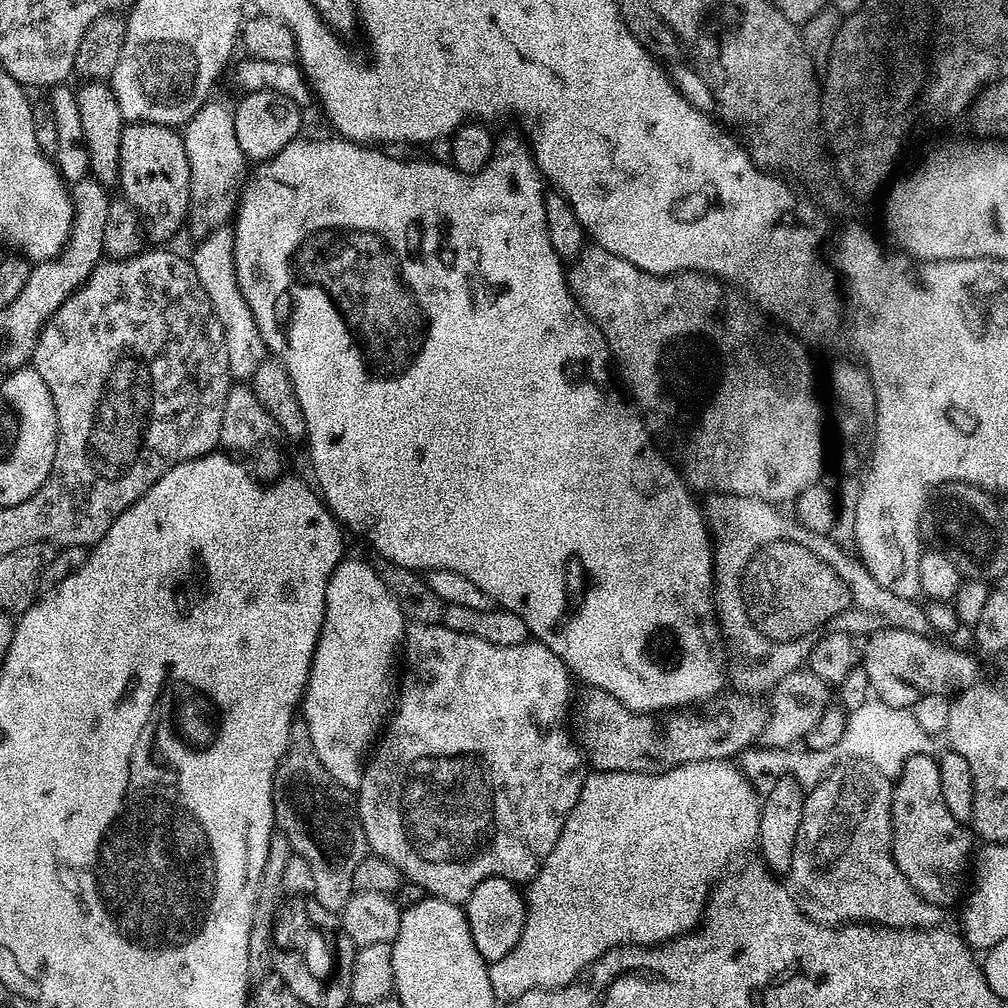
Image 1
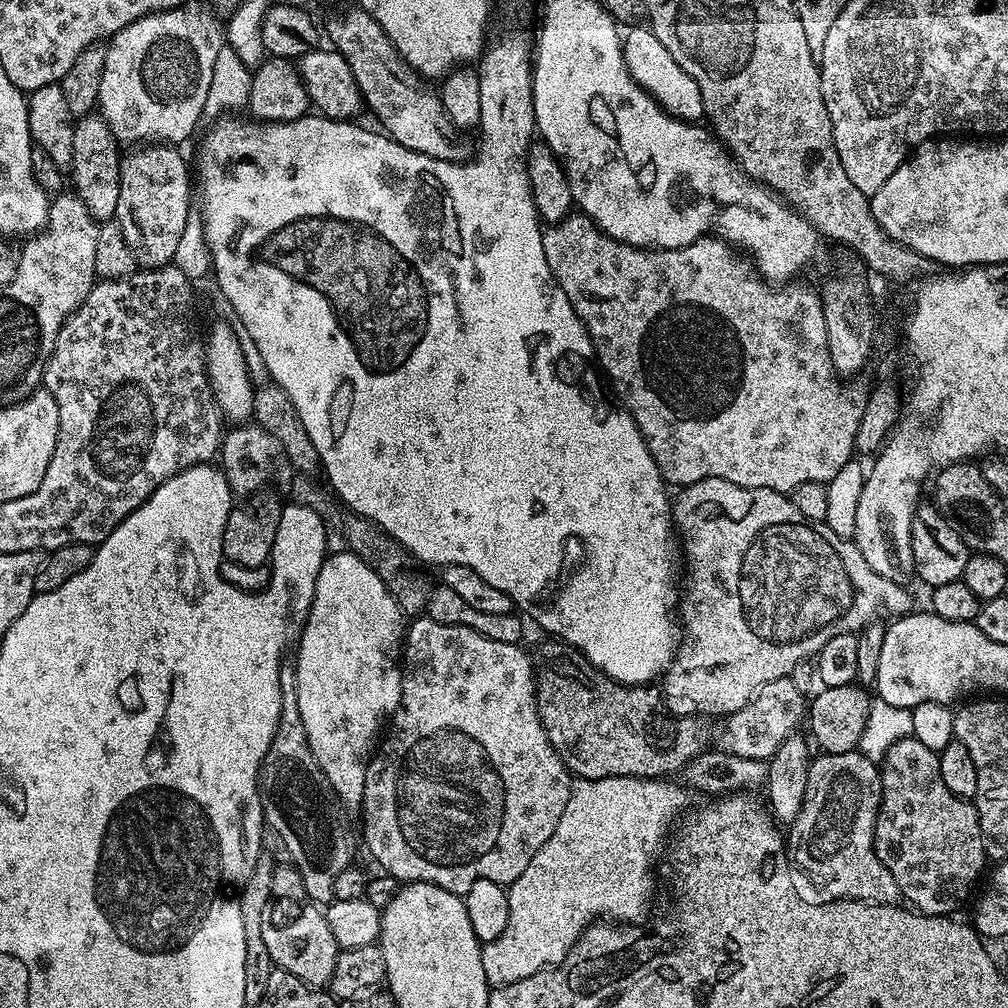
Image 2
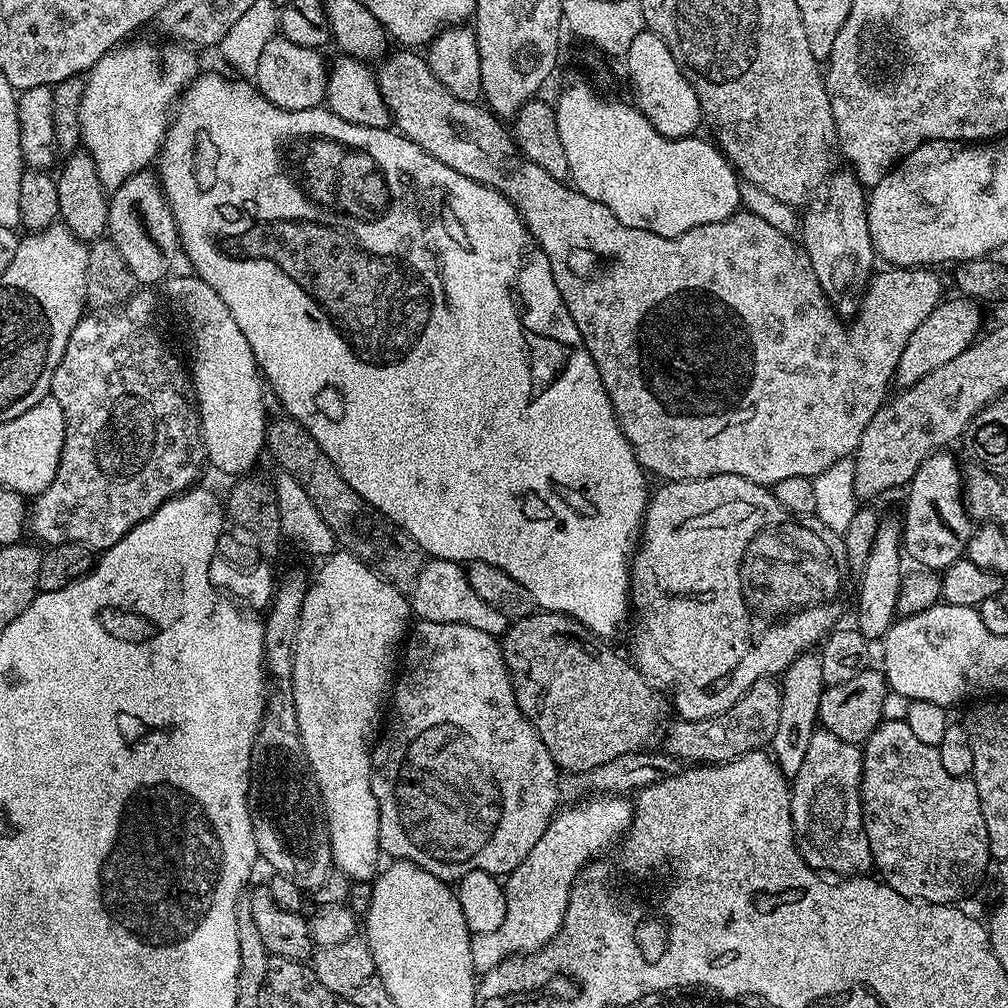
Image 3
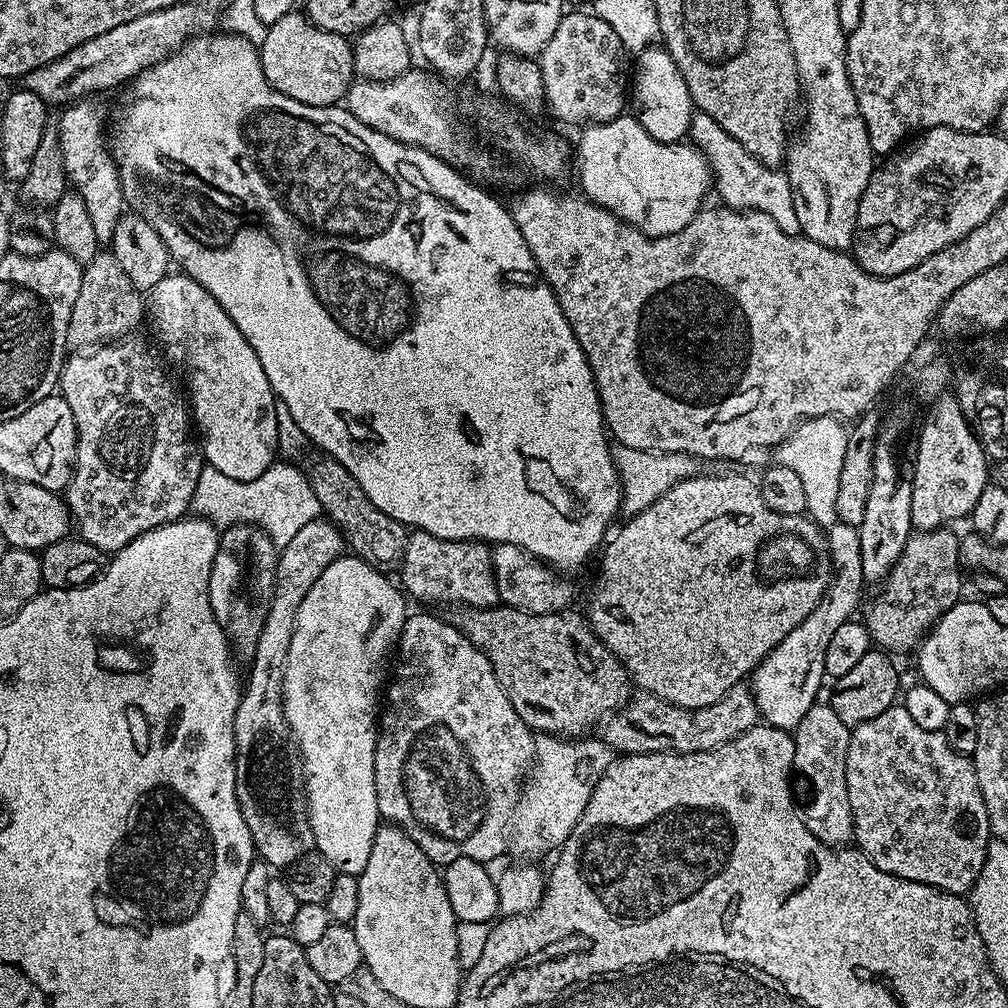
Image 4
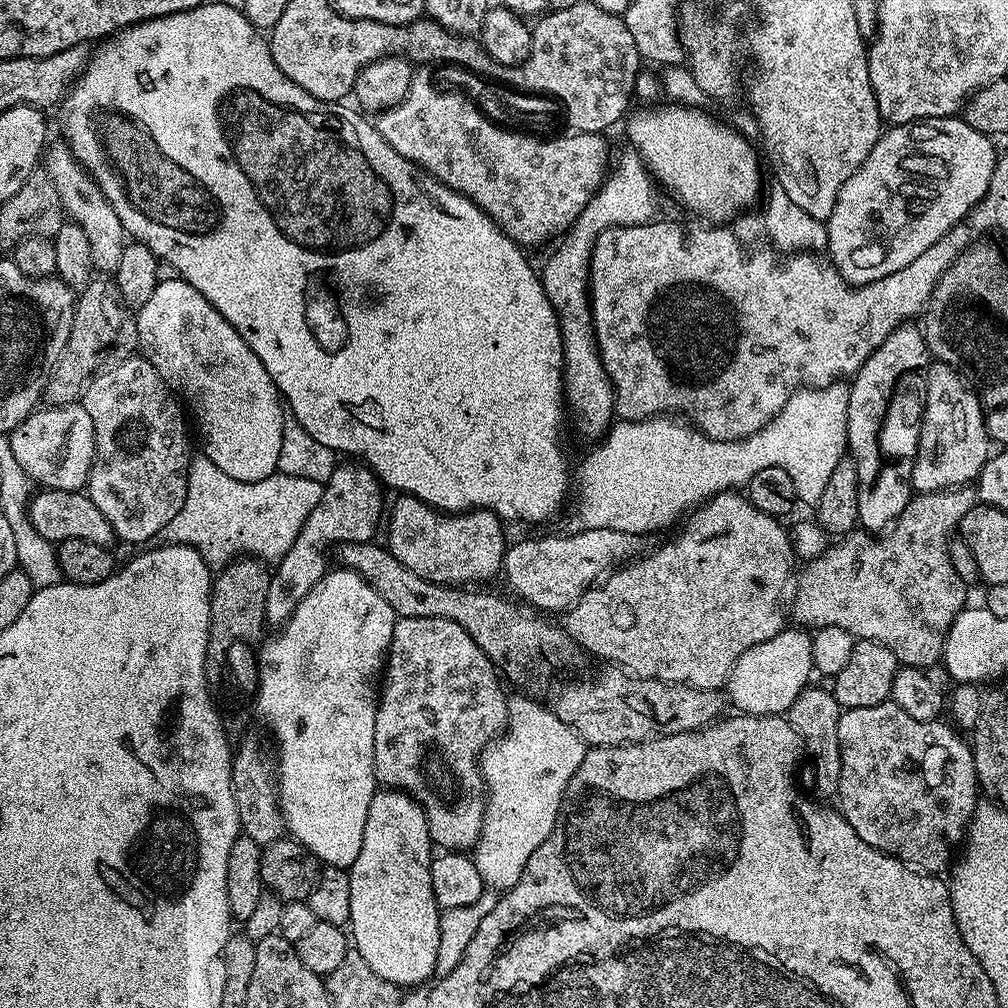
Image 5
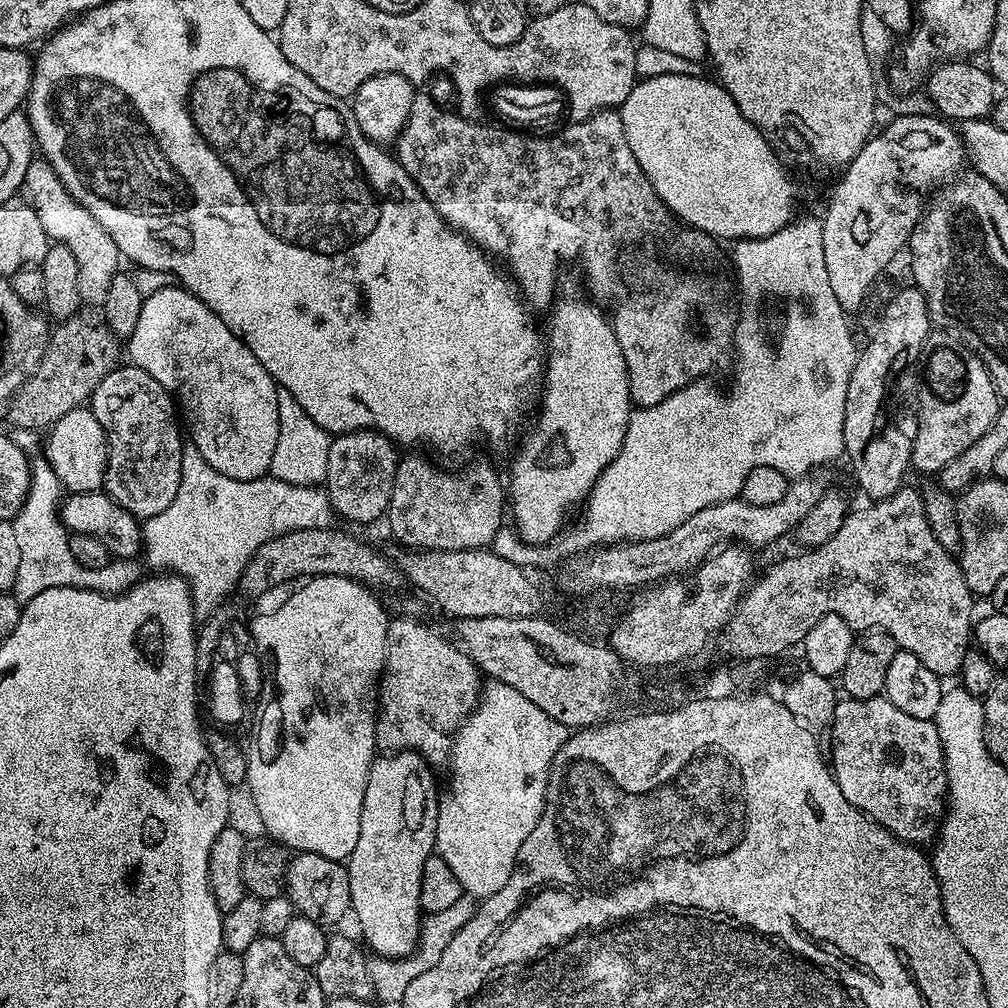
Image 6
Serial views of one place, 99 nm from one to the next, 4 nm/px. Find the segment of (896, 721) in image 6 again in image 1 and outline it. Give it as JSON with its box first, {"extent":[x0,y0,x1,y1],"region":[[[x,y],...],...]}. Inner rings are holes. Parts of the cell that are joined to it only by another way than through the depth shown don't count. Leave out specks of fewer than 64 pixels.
{"extent":[892,758,974,906],"region":[[[917,758],[906,762],[906,766],[900,771],[899,776],[895,777],[894,787],[892,790],[892,860],[898,866],[898,870],[908,880],[908,885],[916,891],[923,900],[928,901],[930,904],[939,904],[941,906],[949,906],[956,899],[961,899],[960,891],[965,891],[966,888],[966,876],[964,880],[964,871],[969,871],[970,868],[970,857],[973,855],[974,847],[972,848],[973,837],[970,835],[969,829],[965,827],[961,821],[958,821],[950,814],[950,810],[946,810],[946,802],[942,802],[942,782],[940,781],[940,766],[935,759],[932,758]]]}

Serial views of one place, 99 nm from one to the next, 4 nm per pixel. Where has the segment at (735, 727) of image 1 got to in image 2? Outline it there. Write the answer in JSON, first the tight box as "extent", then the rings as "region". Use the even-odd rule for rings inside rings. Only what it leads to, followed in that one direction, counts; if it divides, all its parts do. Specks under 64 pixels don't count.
{"extent":[536,642,709,780],"region":[[[552,642],[538,656],[536,673],[536,705],[540,724],[546,730],[552,748],[562,758],[573,777],[581,780],[639,776],[664,778],[668,772],[679,773],[694,757],[709,747],[708,732],[703,719],[695,716],[673,716],[666,707],[665,697],[656,686],[629,686],[611,680],[600,672],[582,653],[569,651],[563,643]]]}

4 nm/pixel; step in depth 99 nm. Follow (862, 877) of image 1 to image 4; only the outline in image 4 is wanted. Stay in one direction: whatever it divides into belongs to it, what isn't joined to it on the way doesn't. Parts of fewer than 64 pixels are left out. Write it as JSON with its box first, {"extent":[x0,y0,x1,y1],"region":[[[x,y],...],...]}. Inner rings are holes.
{"extent":[792,702,854,848],"region":[[[828,702],[812,704],[794,729],[796,745],[792,766],[795,775],[805,780],[804,788],[808,791],[808,801],[802,804],[799,814],[806,830],[832,848],[851,845],[854,840],[850,794],[846,794],[846,754],[851,737],[851,731]]]}

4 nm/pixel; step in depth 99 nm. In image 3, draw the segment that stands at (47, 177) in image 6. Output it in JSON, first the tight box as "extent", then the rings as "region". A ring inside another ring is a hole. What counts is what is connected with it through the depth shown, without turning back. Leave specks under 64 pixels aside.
{"extent":[80,40,197,190],"region":[[[140,40],[107,52],[87,73],[80,111],[83,151],[94,158],[98,178],[105,190],[115,190],[135,172],[143,172],[160,155],[170,113],[189,84],[196,79],[197,53],[179,42],[151,44]]]}

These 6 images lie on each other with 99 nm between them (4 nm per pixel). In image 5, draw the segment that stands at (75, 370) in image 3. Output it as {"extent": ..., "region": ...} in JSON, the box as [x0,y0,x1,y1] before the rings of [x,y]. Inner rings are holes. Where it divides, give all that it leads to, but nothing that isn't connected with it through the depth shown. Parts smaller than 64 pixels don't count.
{"extent":[82,354,190,545],"region":[[[132,354],[127,358],[121,359],[119,361],[121,364],[116,364],[113,368],[108,368],[101,371],[99,374],[92,376],[90,383],[84,389],[82,393],[82,403],[84,409],[86,410],[86,414],[90,414],[90,422],[94,422],[94,442],[96,443],[96,453],[94,454],[94,462],[90,466],[90,474],[88,475],[88,483],[86,485],[86,494],[90,498],[90,502],[94,502],[94,506],[98,506],[98,510],[102,512],[103,517],[106,518],[106,522],[110,522],[110,526],[114,530],[114,534],[116,535],[117,541],[123,542],[125,540],[128,544],[144,544],[147,545],[149,542],[147,540],[152,540],[156,535],[163,533],[165,529],[168,527],[168,523],[170,522],[170,518],[174,518],[174,514],[178,514],[178,510],[182,510],[182,502],[186,502],[186,486],[188,485],[188,462],[190,459],[190,451],[188,452],[188,428],[184,425],[184,416],[186,417],[185,409],[182,407],[181,401],[177,399],[174,395],[171,388],[169,388],[168,383],[163,380],[162,377],[158,374],[158,370],[154,370],[154,366],[148,360],[144,359],[143,355],[140,354]]]}

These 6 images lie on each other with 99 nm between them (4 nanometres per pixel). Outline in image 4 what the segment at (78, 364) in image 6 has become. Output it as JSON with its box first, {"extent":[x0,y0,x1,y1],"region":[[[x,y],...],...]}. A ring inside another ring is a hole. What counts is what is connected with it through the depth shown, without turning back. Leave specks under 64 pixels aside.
{"extent":[67,250,146,350],"region":[[[101,250],[83,267],[81,289],[78,290],[77,301],[74,302],[67,327],[67,344],[69,349],[84,350],[99,342],[110,342],[112,338],[130,333],[146,314],[146,306],[141,291],[134,287],[122,266],[118,265],[111,251]]]}

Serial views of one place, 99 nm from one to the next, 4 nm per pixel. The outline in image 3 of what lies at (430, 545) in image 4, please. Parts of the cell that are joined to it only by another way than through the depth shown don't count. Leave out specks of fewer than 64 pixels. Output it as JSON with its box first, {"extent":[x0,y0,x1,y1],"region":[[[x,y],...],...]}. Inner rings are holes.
{"extent":[410,559,509,638],"region":[[[429,559],[418,574],[418,582],[410,593],[410,612],[417,621],[450,622],[474,626],[486,634],[500,638],[508,630],[509,617],[503,616],[494,606],[486,606],[474,590],[470,590],[467,571],[457,561]]]}

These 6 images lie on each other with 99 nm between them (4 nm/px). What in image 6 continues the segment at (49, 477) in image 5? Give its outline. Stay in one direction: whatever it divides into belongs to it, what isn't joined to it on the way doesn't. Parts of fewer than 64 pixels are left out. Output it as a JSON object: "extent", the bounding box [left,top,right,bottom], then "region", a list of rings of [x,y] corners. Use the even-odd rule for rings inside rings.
{"extent":[44,406,108,493],"region":[[[83,406],[62,414],[58,422],[47,429],[48,445],[44,452],[48,455],[47,467],[58,474],[61,485],[69,493],[98,492],[104,487],[104,475],[108,466],[108,439],[91,407]]]}

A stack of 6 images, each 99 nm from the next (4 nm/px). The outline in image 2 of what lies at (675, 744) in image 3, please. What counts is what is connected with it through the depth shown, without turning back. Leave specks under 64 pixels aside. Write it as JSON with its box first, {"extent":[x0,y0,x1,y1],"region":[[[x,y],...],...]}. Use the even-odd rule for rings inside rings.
{"extent":[719,676,806,761],"region":[[[792,676],[774,678],[774,682],[766,682],[762,690],[742,710],[731,712],[723,721],[724,729],[720,732],[719,751],[738,754],[738,758],[754,758],[769,761],[772,755],[801,727],[806,716],[806,696],[800,693]]]}

